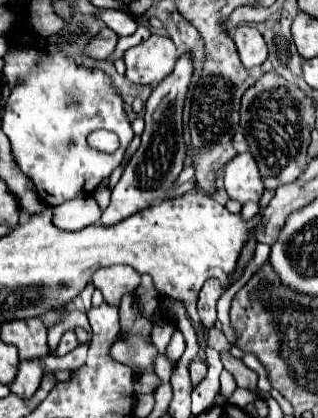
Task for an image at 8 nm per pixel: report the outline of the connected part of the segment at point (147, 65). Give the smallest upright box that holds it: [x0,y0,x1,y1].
[124,35,178,85]

